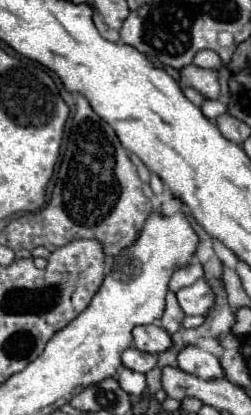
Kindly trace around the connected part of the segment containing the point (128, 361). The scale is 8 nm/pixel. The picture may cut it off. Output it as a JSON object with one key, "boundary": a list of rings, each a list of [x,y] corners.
{"boundary":[[[129,346],[123,352],[123,366],[129,368],[129,370],[135,370],[135,372],[143,372],[145,374],[151,368],[155,368],[155,364],[157,364],[157,356],[155,354],[141,352],[135,346]]]}

